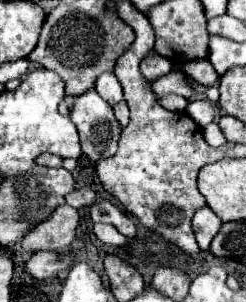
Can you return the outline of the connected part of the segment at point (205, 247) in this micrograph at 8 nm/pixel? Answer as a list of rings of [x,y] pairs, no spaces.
[[[200,208],[192,218],[192,229],[196,242],[203,251],[209,251],[214,236],[219,232],[222,220],[208,208]]]

